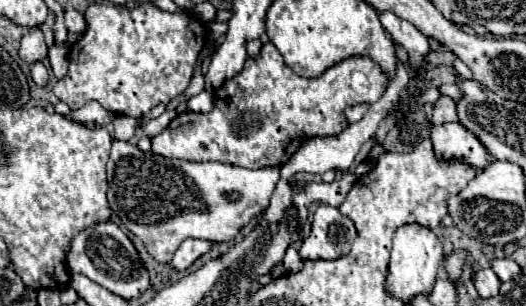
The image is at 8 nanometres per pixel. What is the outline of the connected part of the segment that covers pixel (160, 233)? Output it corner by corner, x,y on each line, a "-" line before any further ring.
115,140
111,156
107,162
107,198
111,210
121,218
121,222
143,240
149,254
159,264
169,264
175,250
187,238
201,238
209,242
227,242
233,240
243,226
247,226
259,212
269,208
271,194
279,182
279,168
259,168
247,170
241,166
221,164
221,162
187,162
173,160
153,152
141,152
129,142

